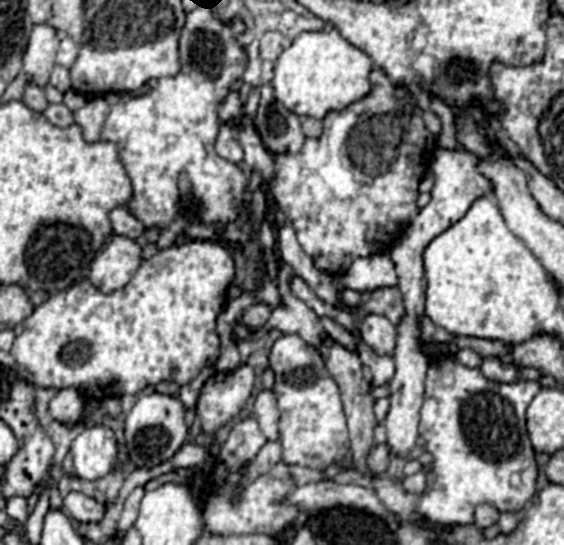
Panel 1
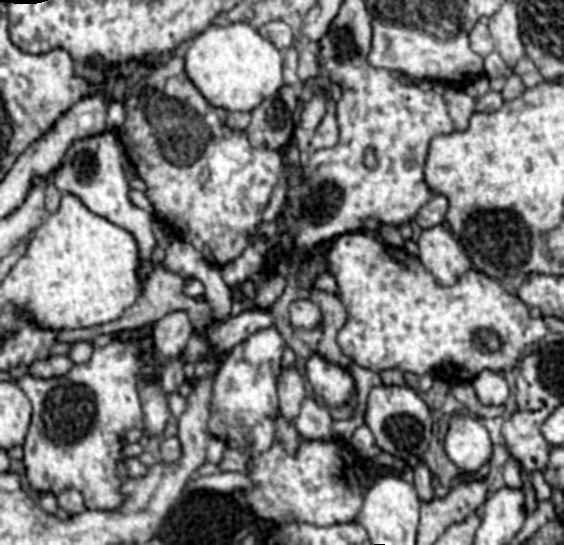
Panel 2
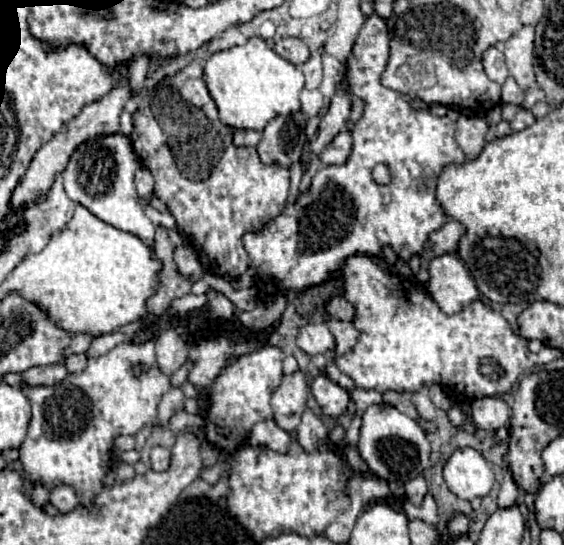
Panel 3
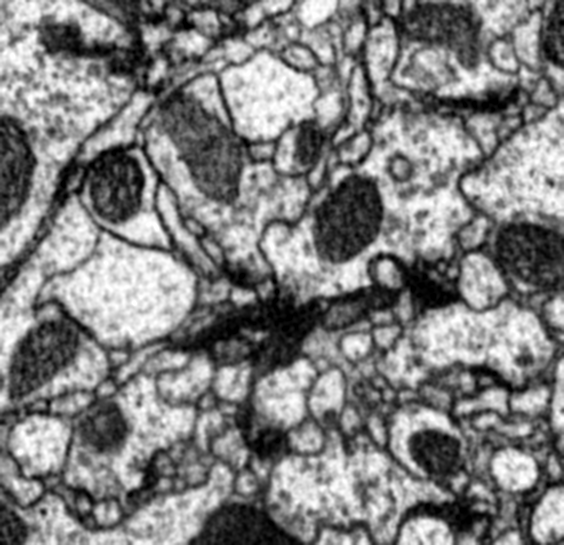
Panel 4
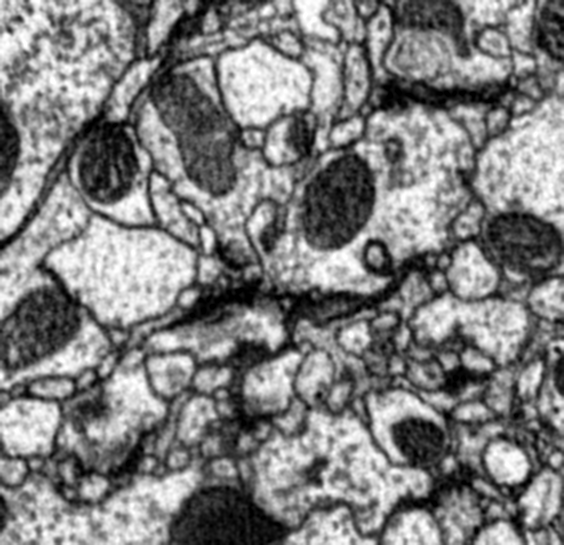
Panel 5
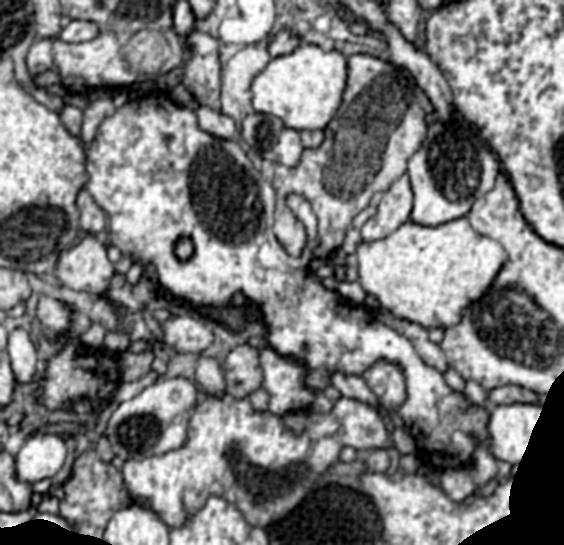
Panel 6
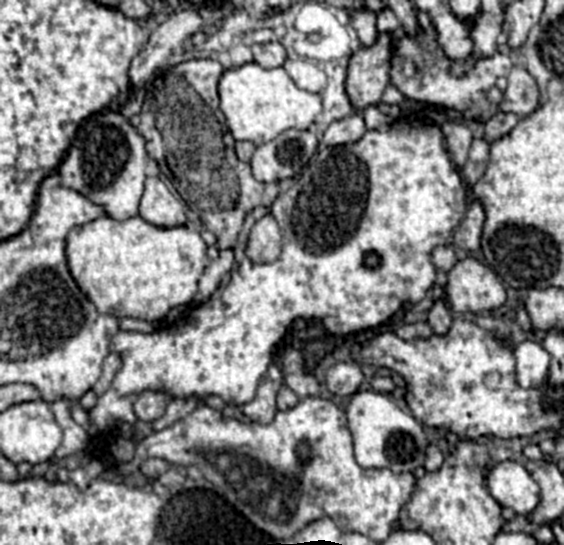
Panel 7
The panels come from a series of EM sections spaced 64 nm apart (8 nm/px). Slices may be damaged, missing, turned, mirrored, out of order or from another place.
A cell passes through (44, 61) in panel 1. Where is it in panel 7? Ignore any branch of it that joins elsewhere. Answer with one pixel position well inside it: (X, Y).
(521, 15)

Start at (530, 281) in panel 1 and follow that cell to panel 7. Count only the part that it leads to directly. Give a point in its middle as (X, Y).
(131, 268)

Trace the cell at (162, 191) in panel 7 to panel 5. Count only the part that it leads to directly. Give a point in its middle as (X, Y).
(168, 209)

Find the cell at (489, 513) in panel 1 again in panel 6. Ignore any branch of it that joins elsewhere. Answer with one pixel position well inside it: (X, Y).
(456, 483)

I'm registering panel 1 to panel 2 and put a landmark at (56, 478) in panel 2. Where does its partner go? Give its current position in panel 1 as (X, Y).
(500, 486)

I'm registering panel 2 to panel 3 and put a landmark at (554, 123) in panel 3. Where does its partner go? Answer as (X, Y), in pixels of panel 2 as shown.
(541, 93)

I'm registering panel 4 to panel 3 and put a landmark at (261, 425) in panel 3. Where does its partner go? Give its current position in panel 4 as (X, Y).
(298, 432)

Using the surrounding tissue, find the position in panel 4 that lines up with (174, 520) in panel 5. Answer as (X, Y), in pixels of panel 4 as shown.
(190, 537)

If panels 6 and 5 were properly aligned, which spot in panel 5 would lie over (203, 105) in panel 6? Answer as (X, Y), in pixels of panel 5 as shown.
(361, 110)

